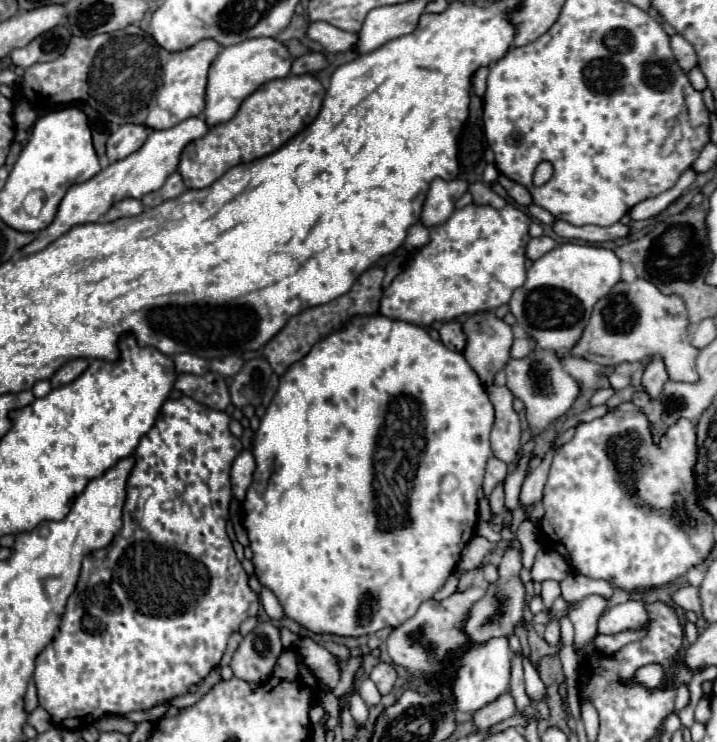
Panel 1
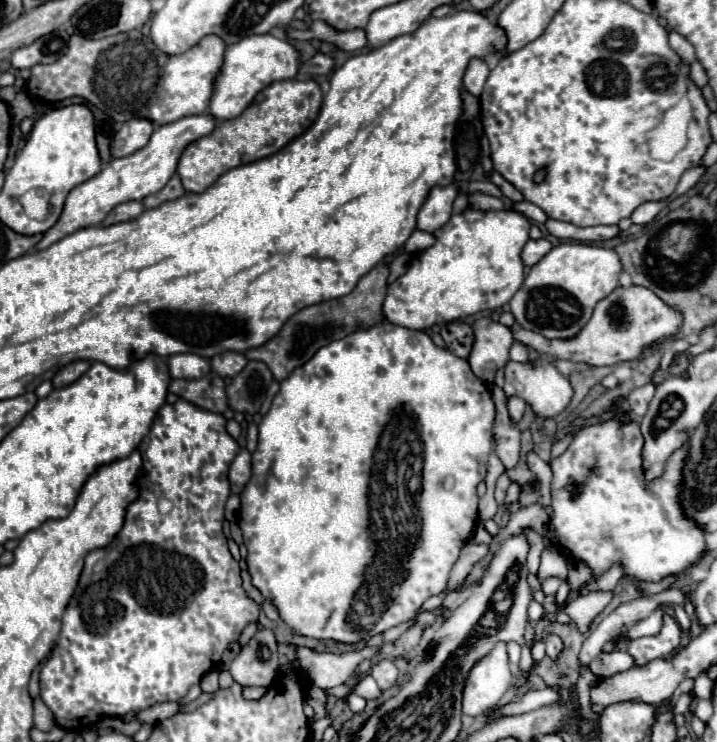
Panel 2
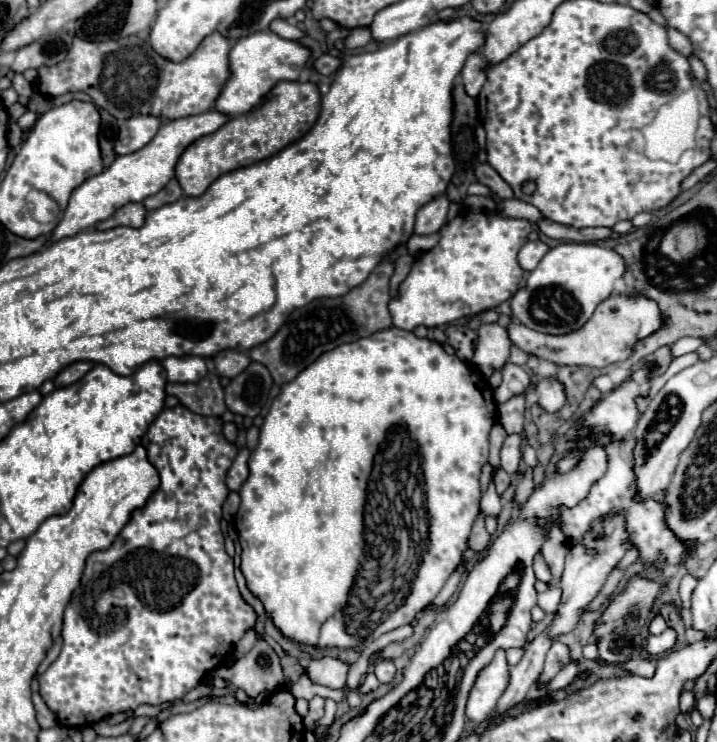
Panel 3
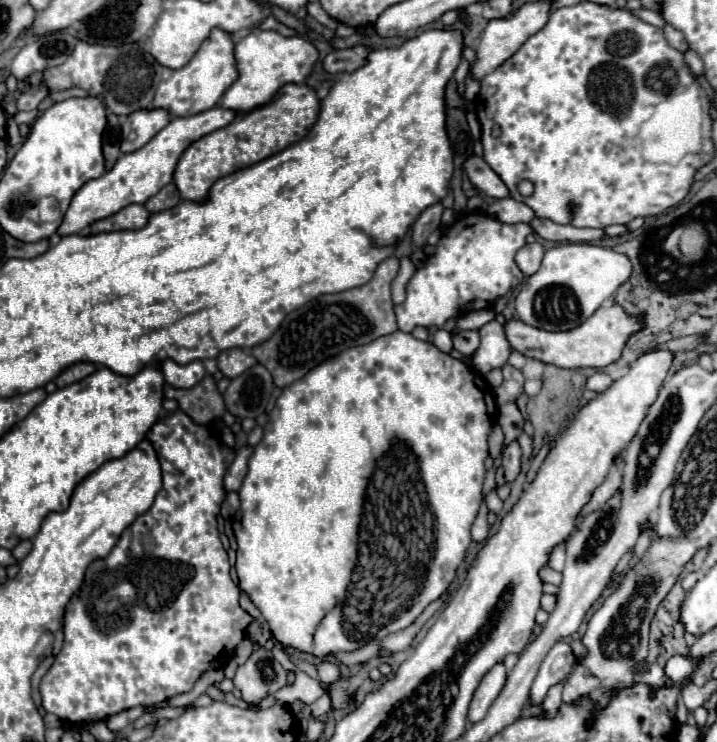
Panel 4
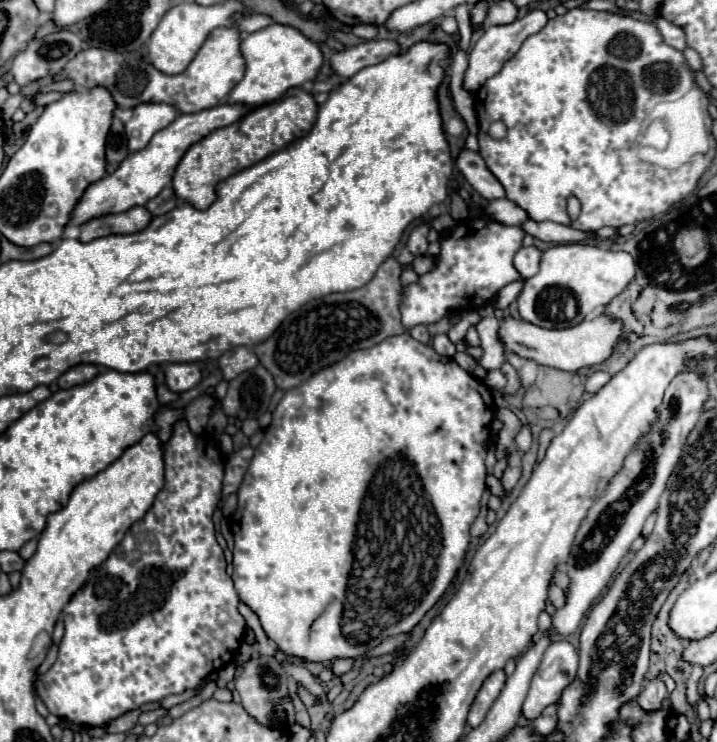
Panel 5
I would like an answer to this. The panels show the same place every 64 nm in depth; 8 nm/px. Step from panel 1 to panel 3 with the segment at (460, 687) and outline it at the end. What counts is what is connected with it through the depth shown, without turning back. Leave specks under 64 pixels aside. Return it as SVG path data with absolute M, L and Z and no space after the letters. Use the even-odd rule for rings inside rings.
M496 652L494 660L478 674L478 680L470 692L470 700L466 706L466 716L476 724L486 720L494 710L498 696L506 690L508 684L508 664L506 654Z

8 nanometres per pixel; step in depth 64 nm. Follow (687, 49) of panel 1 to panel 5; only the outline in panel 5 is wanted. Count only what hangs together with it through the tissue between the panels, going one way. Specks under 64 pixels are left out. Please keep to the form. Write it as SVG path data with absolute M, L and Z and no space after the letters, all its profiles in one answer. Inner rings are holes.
M662 16L656 18L656 28L660 30L660 34L662 34L662 38L666 40L666 44L670 44L672 48L678 48L678 50L684 50L684 48L686 48L686 38L684 38L682 28L678 28L676 24L668 22L668 20L662 18Z

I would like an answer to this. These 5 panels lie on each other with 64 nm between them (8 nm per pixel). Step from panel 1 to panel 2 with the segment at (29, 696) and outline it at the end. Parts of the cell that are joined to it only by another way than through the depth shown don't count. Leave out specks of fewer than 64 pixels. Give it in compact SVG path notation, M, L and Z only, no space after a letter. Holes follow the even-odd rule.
M47 656L47 658L39 664L39 666L35 669L35 671L33 671L31 675L30 682L28 685L28 691L32 699L36 698L36 696L38 696L40 693L39 674L41 668L46 663L48 658L49 656Z

